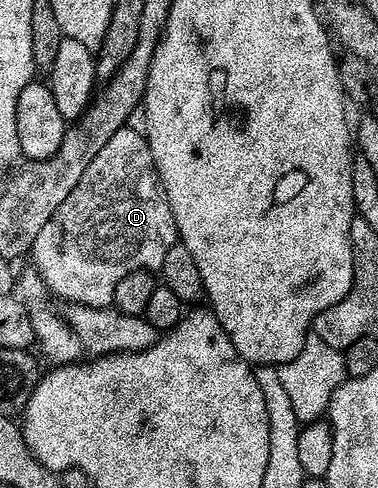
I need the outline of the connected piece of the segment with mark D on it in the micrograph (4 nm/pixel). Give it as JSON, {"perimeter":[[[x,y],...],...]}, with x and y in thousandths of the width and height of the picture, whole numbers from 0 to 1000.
{"perimeter":[[[339,258],[310,266],[278,299],[225,340],[214,373],[193,381],[183,406],[151,422],[140,447],[108,463],[108,480],[87,496],[77,533],[103,555],[138,609],[159,607],[177,623],[222,623],[249,631],[278,631],[294,623],[310,578],[344,557],[415,553],[437,537],[437,520],[468,498],[463,449],[447,430],[442,402],[421,377],[421,359],[394,307],[394,291],[376,268],[354,270]]]}

